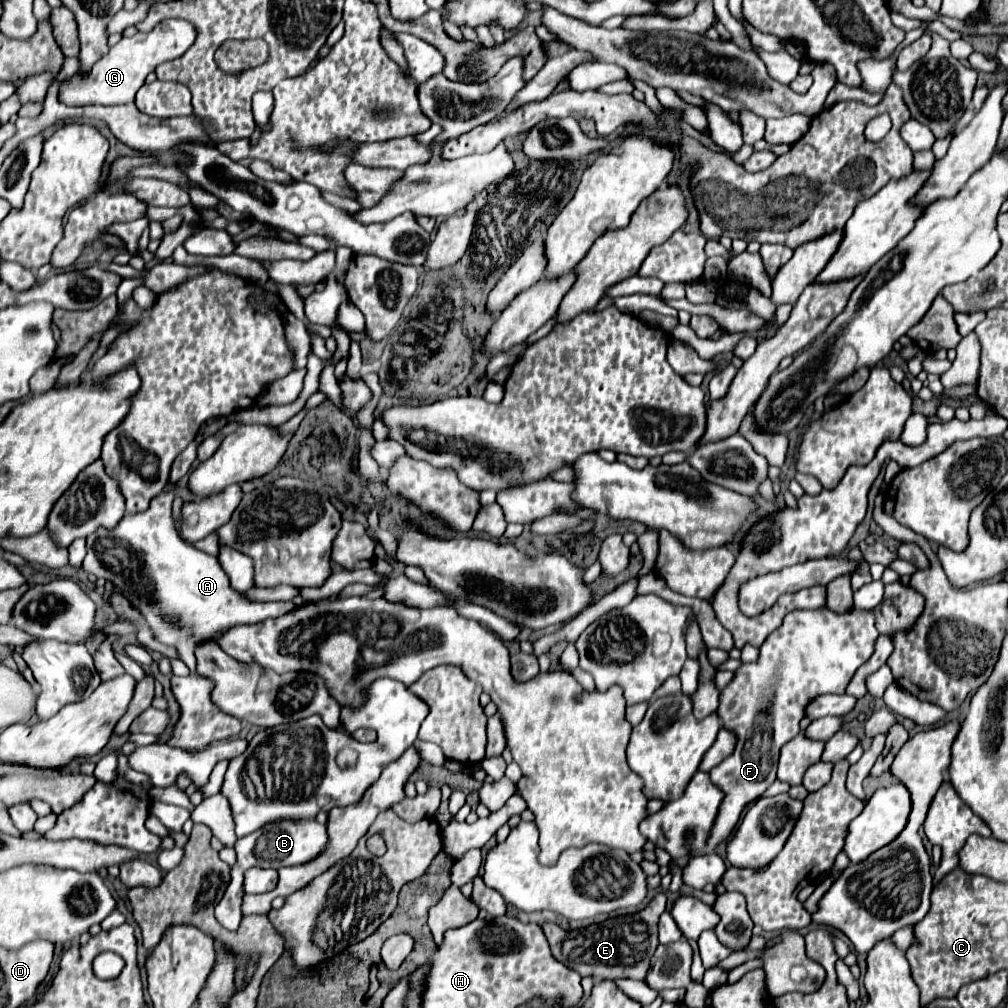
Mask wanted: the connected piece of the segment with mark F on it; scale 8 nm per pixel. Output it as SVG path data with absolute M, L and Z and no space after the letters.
M830 609L792 611L784 617L782 627L776 629L760 647L758 663L742 665L736 671L732 683L722 689L718 717L722 719L722 725L726 729L738 735L738 745L730 757L726 757L720 765L716 765L710 771L710 779L714 781L714 785L718 785L718 789L722 789L724 799L718 809L714 829L710 831L710 841L706 841L706 849L702 849L702 855L714 851L722 841L728 841L728 837L734 833L740 821L744 807L750 801L758 799L776 781L780 747L800 733L798 723L804 717L804 707L810 703L810 699L824 693L844 693L858 667L870 659L876 637L878 631L874 627L874 617L870 611L860 609L852 609L848 613L834 613Z

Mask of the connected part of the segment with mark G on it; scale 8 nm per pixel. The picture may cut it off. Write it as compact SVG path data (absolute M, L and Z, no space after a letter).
M182 19L160 21L150 33L136 33L134 37L120 39L106 57L102 57L88 73L76 73L58 83L58 99L64 105L120 105L132 103L136 91L146 81L148 73L160 63L176 59L186 53L194 43L196 29Z

